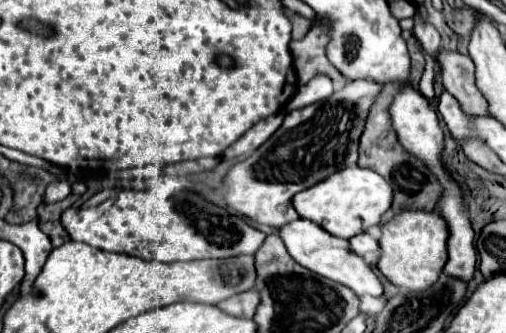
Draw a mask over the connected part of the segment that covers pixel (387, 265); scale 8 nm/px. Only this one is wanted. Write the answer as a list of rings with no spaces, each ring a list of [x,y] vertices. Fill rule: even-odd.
[[[408,209],[386,223],[382,223],[382,237],[380,237],[380,261],[378,269],[386,279],[406,291],[424,291],[434,285],[446,265],[448,251],[448,227],[446,219],[438,211],[424,211],[424,209]]]

